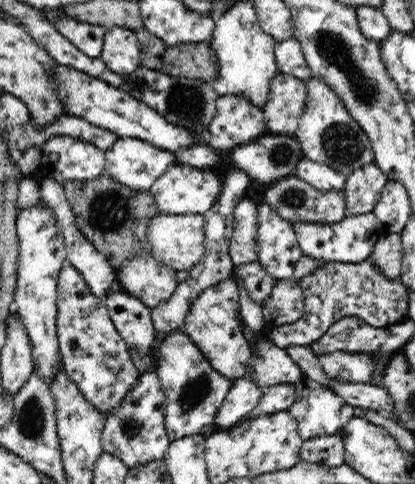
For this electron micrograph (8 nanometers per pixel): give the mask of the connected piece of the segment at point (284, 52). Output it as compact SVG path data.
M296 37L278 41L274 50L277 70L280 74L292 75L303 81L313 76L304 58L300 41Z

